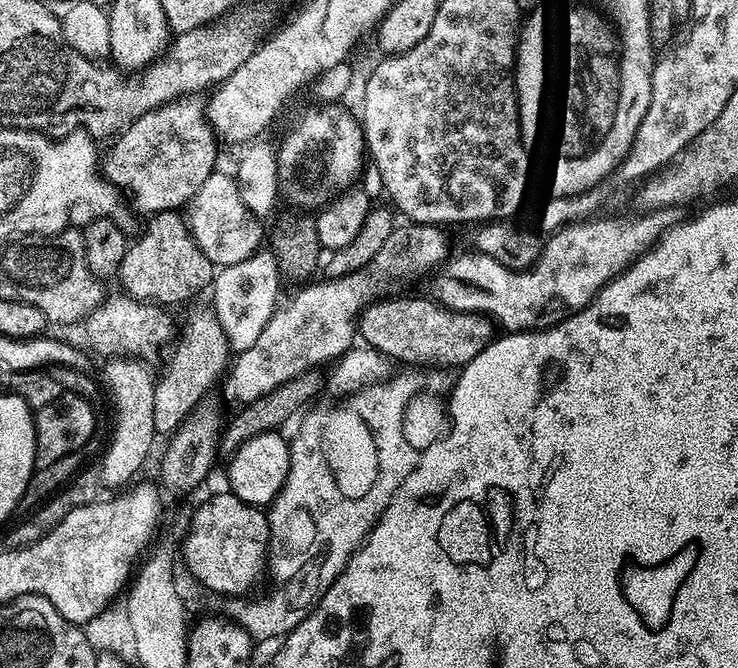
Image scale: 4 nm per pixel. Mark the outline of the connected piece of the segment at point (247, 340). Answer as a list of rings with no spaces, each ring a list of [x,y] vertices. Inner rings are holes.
[[[259,250],[242,262],[219,267],[213,275],[210,285],[214,304],[212,312],[233,353],[245,352],[254,346],[255,339],[262,334],[266,322],[275,315],[278,284],[280,285],[280,277],[274,256],[268,250]]]

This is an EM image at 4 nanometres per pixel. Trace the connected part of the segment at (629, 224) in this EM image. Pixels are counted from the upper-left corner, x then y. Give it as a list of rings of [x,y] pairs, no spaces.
[[[657,207],[642,212],[606,218],[598,216],[564,225],[551,233],[550,238],[548,236],[545,239],[536,263],[526,270],[508,269],[477,250],[458,257],[456,254],[449,255],[439,269],[440,277],[436,280],[436,288],[440,291],[439,303],[455,312],[482,313],[508,332],[539,331],[541,328],[552,327],[565,317],[573,315],[573,312],[588,307],[589,302],[596,298],[597,293],[603,291],[605,285],[620,276],[638,257],[644,256],[680,218],[675,207]]]

